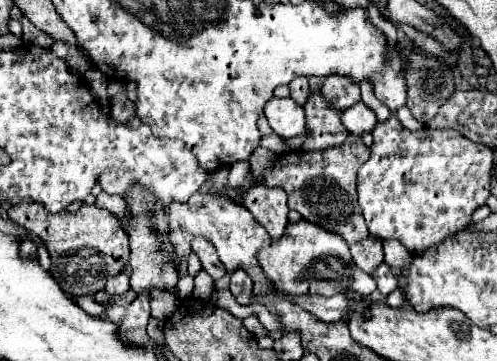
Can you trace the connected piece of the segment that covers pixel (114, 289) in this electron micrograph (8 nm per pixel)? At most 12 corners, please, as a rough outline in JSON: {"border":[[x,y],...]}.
{"border":[[126,273],[110,277],[104,291],[122,295],[130,289]]}

